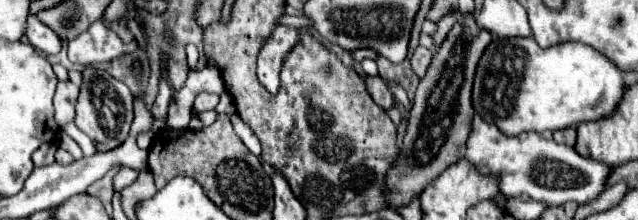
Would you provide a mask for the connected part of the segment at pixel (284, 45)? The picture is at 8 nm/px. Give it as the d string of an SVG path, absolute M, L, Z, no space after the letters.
M278 26L276 32L266 40L258 56L258 80L268 88L268 92L278 92L278 74L284 56L292 50L292 44L300 38L298 28Z

